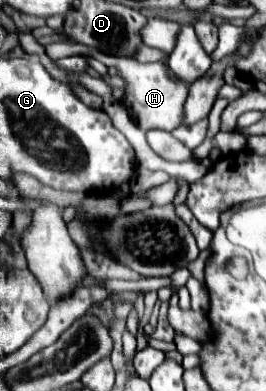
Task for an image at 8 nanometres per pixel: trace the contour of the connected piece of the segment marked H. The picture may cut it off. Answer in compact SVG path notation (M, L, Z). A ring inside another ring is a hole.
M96 51L93 56L96 56L107 67L117 67L119 69L119 77L123 77L127 81L127 99L123 101L123 105L139 121L143 131L149 131L149 129L173 131L179 125L183 125L183 101L187 97L189 83L171 81L169 75L167 75L165 65L161 61L139 63L139 61L125 59L121 55L103 51Z

